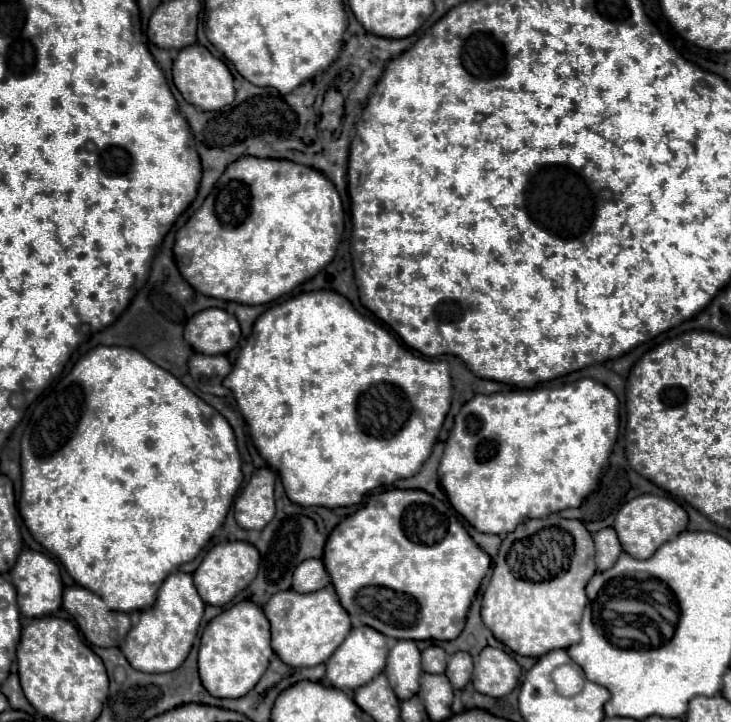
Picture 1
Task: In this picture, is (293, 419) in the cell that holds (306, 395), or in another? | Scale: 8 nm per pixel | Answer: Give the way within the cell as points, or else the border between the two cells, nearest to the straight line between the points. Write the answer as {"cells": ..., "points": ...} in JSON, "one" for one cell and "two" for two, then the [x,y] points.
{"cells":"one","points":[[302,407]]}

